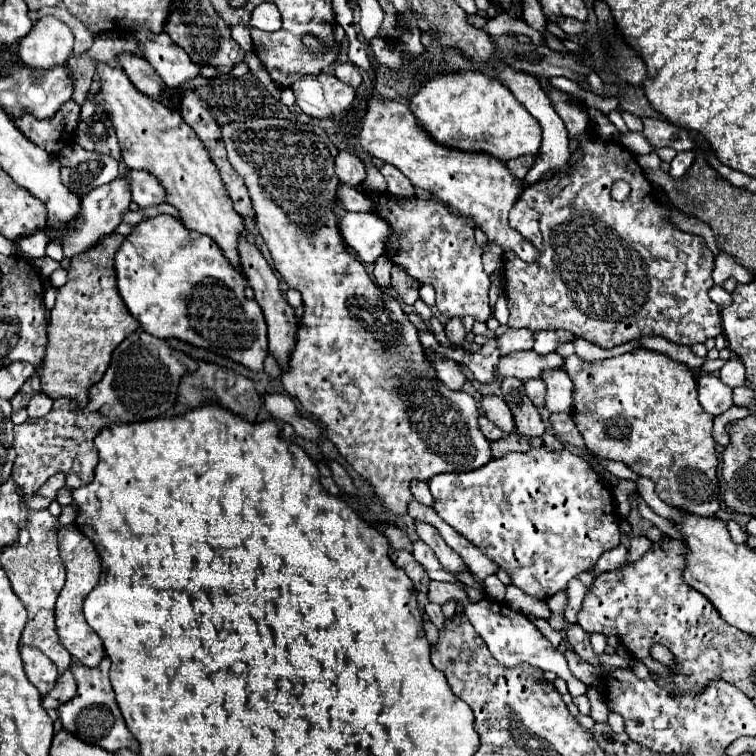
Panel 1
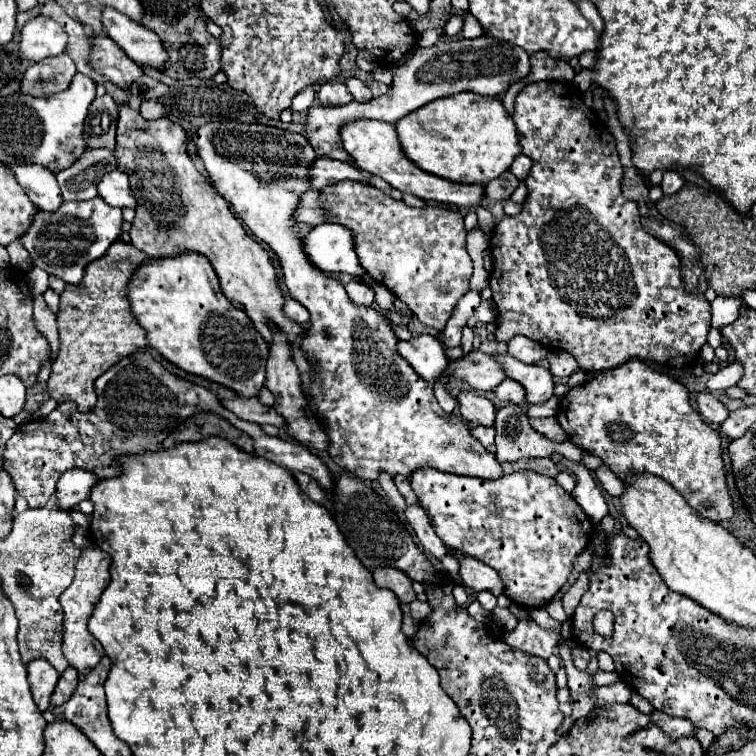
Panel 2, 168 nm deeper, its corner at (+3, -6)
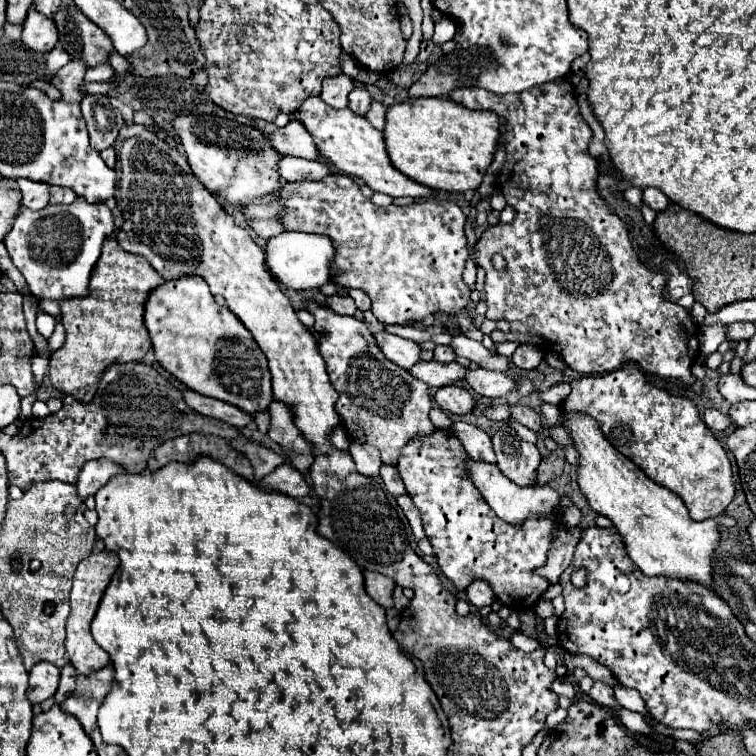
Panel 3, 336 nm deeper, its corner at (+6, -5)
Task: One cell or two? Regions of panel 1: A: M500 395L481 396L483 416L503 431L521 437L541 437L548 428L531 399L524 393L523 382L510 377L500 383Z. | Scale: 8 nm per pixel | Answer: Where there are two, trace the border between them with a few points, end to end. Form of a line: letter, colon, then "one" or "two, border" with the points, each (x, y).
A: two, border (500, 394), (510, 410), (514, 432)

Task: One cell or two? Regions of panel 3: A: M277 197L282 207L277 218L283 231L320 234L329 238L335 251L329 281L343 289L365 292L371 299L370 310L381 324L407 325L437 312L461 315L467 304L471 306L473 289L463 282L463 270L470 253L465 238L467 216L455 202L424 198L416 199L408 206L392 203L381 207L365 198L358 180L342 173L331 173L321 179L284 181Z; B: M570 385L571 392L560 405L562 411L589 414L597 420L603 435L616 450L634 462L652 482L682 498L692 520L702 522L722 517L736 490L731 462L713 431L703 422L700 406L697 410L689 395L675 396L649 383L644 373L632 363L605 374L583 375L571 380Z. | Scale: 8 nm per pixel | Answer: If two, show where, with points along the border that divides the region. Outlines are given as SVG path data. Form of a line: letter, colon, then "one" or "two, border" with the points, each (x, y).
A: one
B: one

